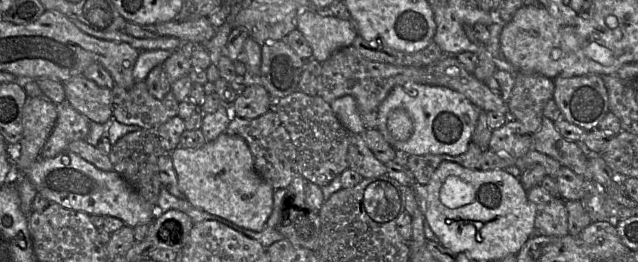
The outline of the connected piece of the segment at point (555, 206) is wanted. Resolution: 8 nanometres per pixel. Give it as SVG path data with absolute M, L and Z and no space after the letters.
M540 186L527 191L535 211L535 231L545 236L568 235L568 212L565 200L553 197Z

